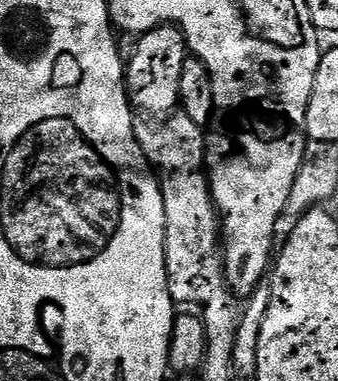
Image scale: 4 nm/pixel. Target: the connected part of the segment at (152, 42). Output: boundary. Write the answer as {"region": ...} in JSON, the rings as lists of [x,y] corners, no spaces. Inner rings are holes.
{"region":[[[160,25],[136,38],[133,54],[128,54],[125,83],[129,100],[138,110],[154,113],[157,119],[172,114],[179,105],[179,79],[183,76],[183,63],[187,56],[185,37],[177,25]]]}

